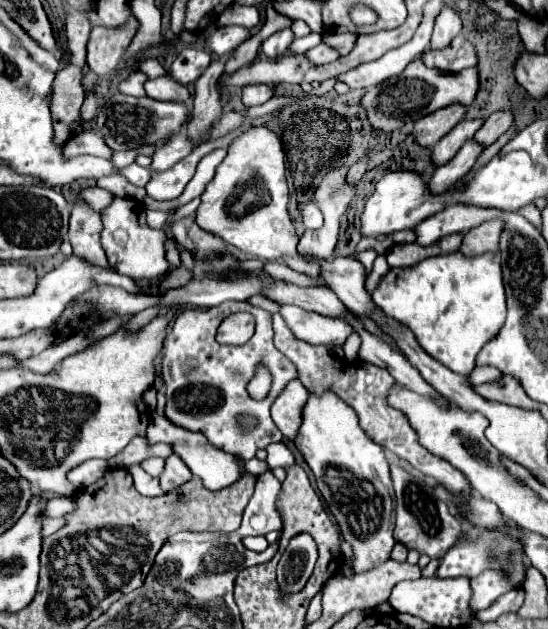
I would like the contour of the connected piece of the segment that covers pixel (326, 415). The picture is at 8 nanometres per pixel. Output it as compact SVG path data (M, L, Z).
M332 390L308 394L294 444L314 472L318 492L334 514L342 538L354 548L352 570L360 574L386 562L394 546L394 488L386 450L366 436L356 412Z

